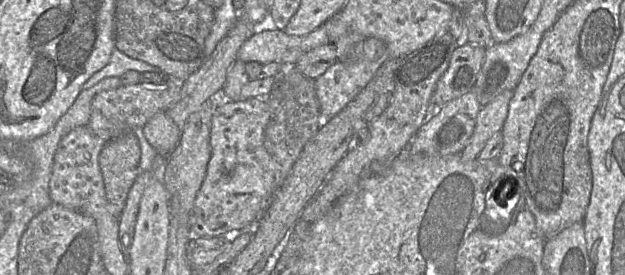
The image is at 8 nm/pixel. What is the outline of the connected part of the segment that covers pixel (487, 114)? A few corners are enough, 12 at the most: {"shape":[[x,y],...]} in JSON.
{"shape":[[506,90],[479,111],[472,136],[460,152],[478,157],[501,131],[514,90]]}

